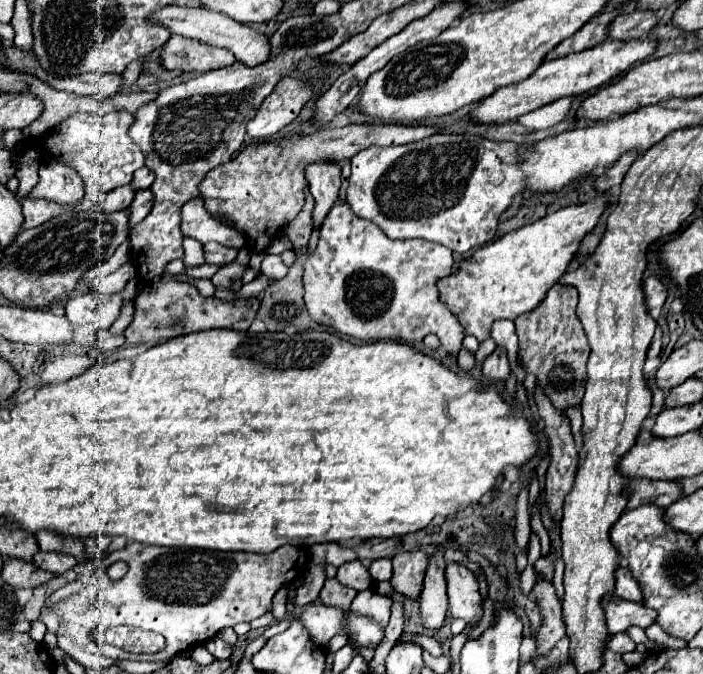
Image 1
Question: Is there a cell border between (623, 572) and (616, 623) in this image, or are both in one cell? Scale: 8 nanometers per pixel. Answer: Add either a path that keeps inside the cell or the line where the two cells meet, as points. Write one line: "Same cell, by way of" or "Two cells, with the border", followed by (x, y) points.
Two cells, with the border (614, 595), (620, 596), (621, 598), (623, 598), (623, 600), (644, 603)

